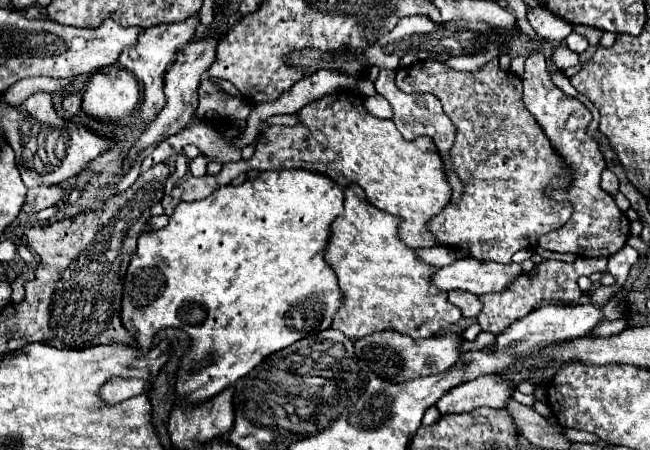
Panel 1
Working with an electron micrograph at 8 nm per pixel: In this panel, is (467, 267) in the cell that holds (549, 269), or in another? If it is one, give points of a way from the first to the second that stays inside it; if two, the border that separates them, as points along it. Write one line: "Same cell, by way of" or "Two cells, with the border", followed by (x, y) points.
Two cells, with the border (479, 295), (492, 292), (500, 293), (520, 274), (530, 272), (537, 265)

